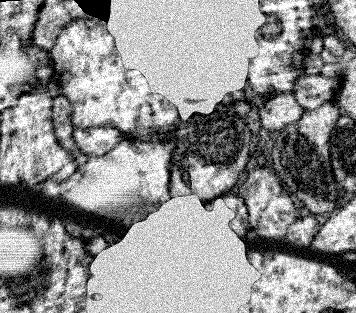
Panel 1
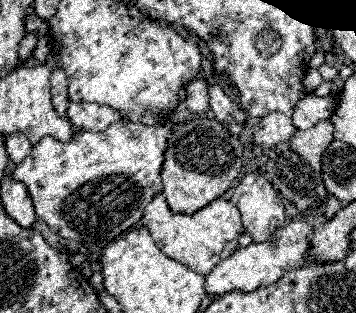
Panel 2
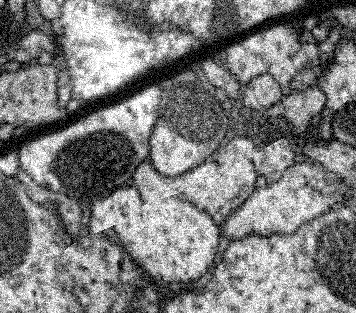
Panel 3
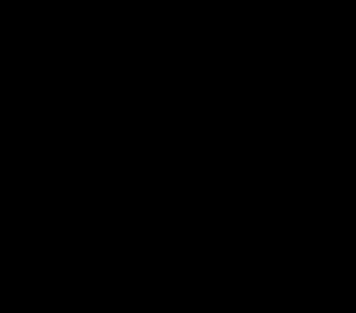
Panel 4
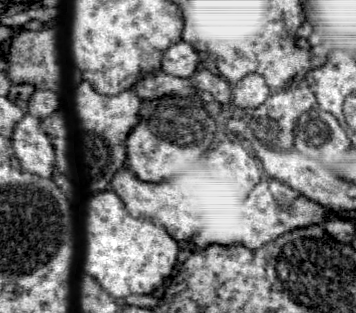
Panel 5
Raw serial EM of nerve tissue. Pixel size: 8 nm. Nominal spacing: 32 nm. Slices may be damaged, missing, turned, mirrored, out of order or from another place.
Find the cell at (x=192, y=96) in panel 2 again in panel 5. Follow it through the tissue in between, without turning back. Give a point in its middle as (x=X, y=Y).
(x=182, y=60)

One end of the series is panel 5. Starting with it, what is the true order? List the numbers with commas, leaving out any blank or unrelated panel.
5, 3, 2, 1

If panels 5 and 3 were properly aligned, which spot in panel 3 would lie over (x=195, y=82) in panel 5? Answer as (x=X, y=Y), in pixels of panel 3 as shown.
(x=207, y=78)

